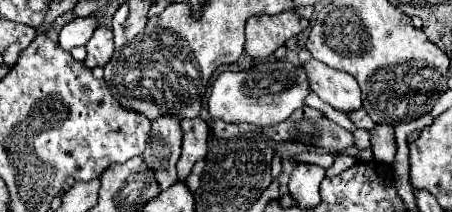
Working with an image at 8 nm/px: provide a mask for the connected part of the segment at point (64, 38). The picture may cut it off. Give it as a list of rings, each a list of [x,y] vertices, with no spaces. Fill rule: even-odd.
[[[86,16],[86,18],[74,18],[70,20],[62,30],[60,30],[60,40],[58,44],[64,48],[64,50],[70,50],[74,46],[82,46],[86,44],[94,30],[98,28],[98,20],[96,16]]]

